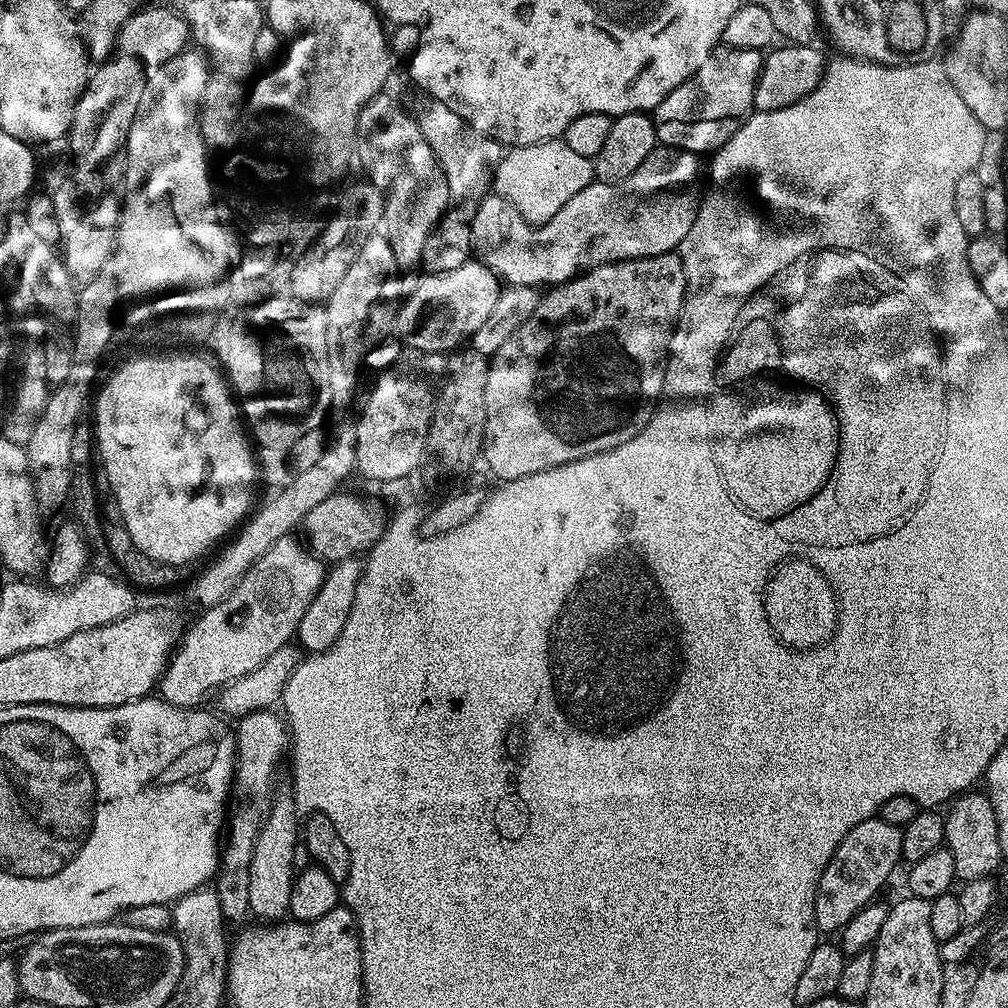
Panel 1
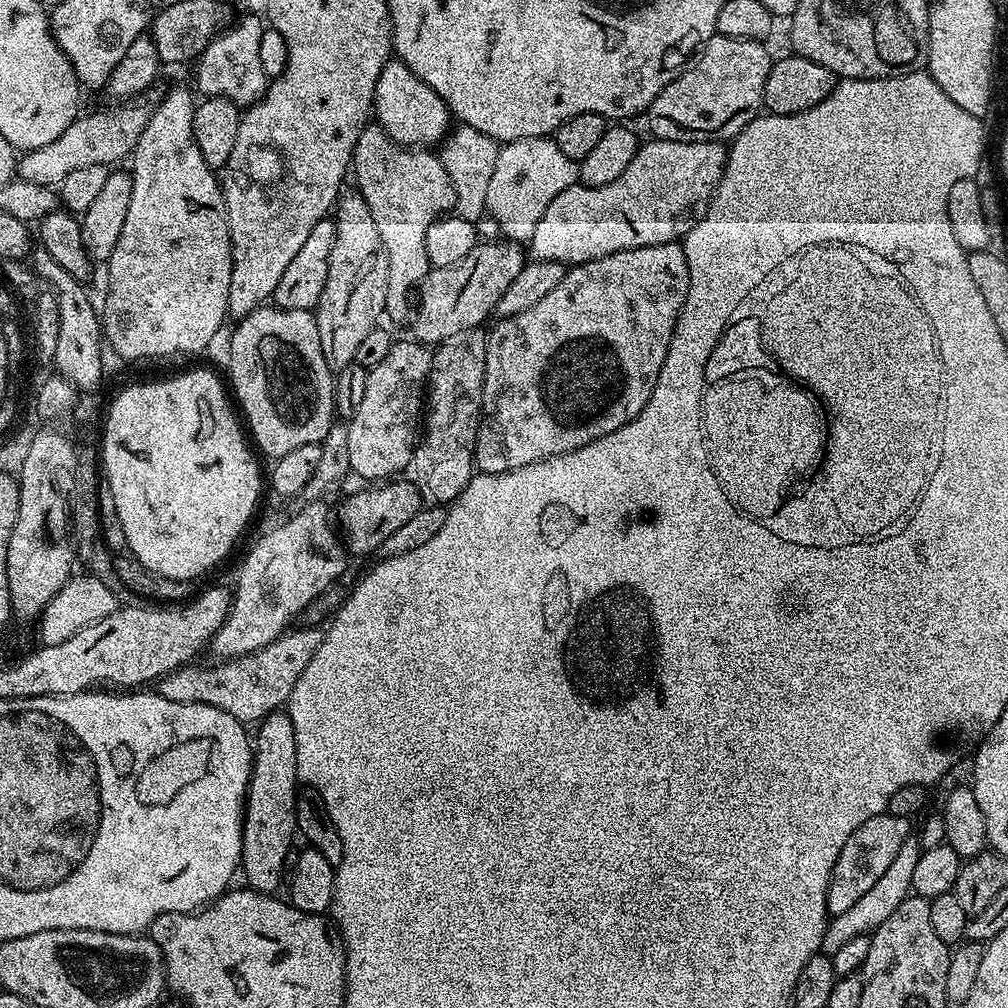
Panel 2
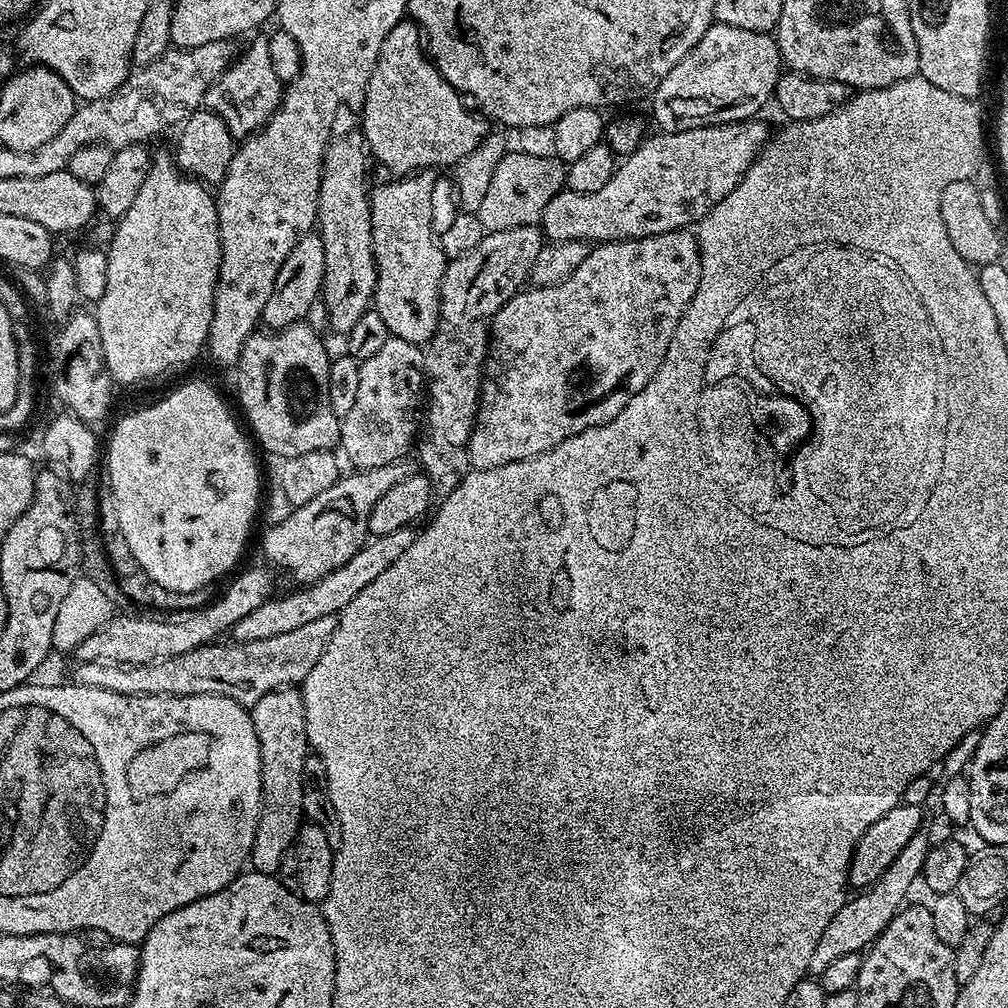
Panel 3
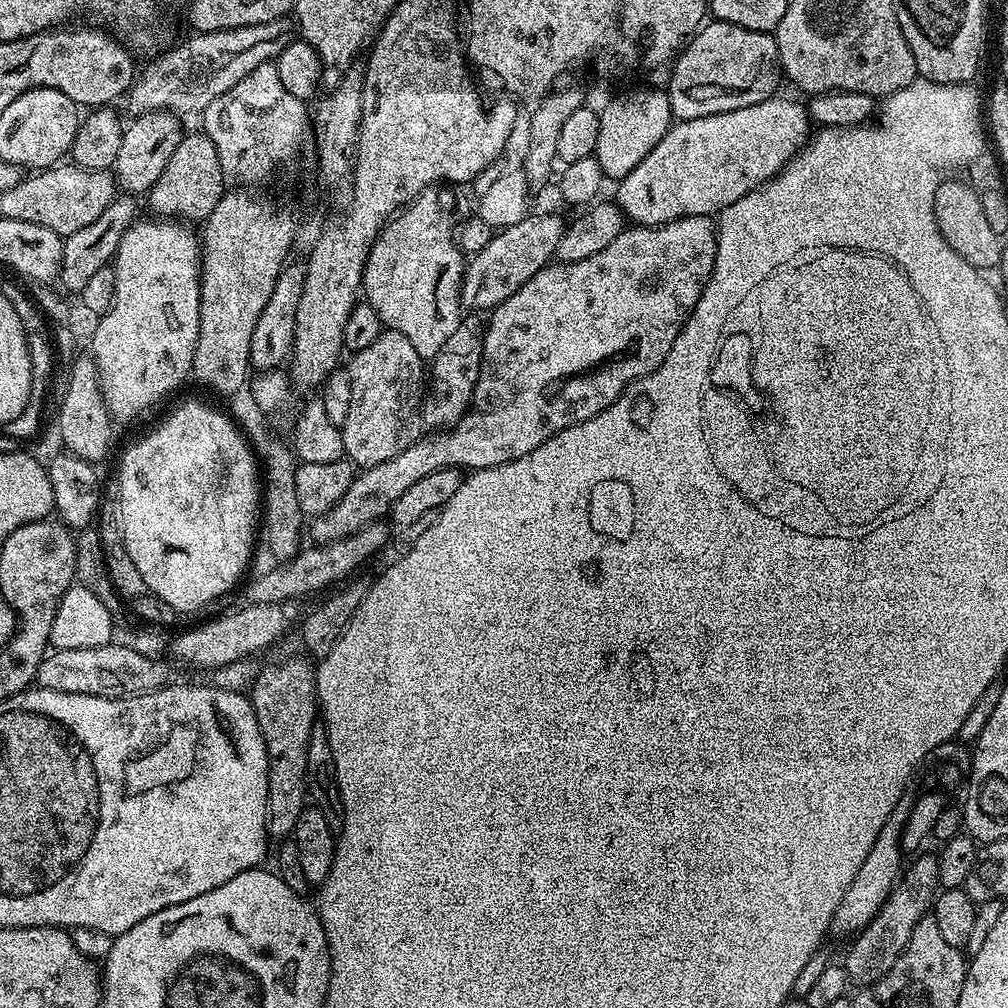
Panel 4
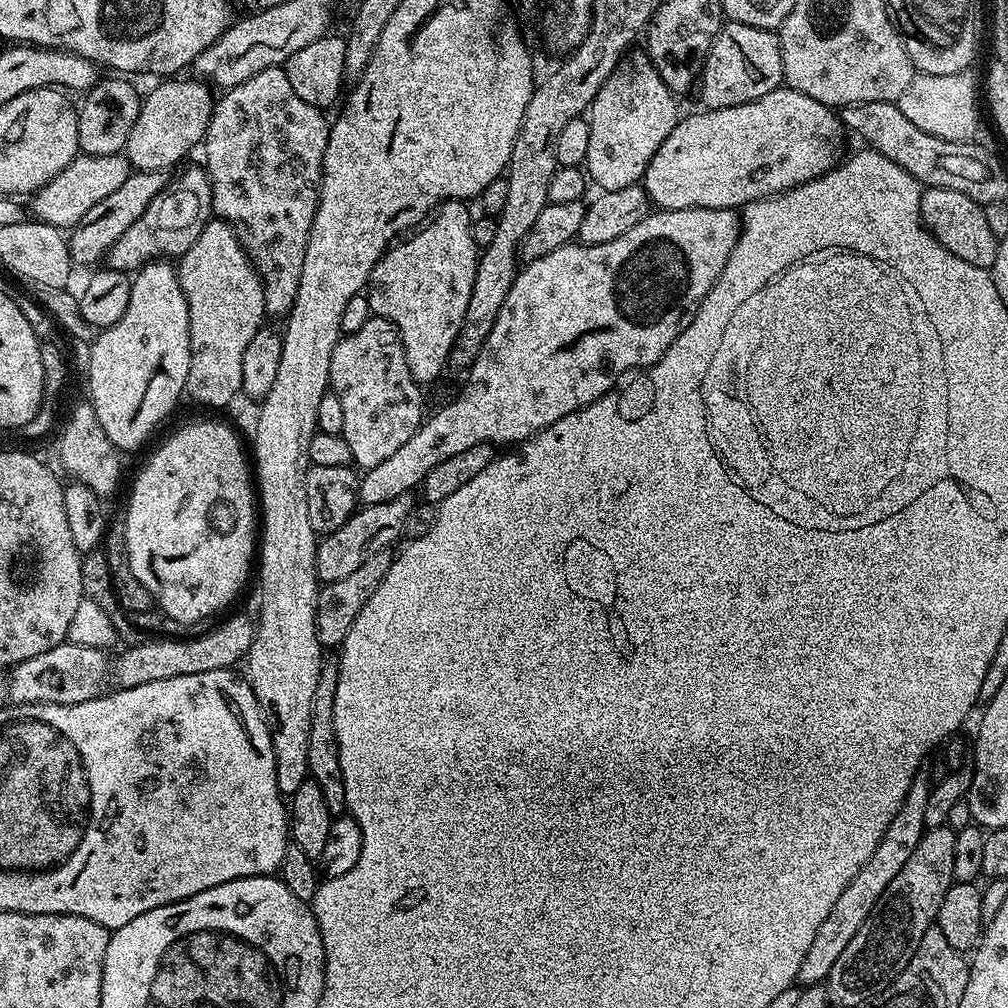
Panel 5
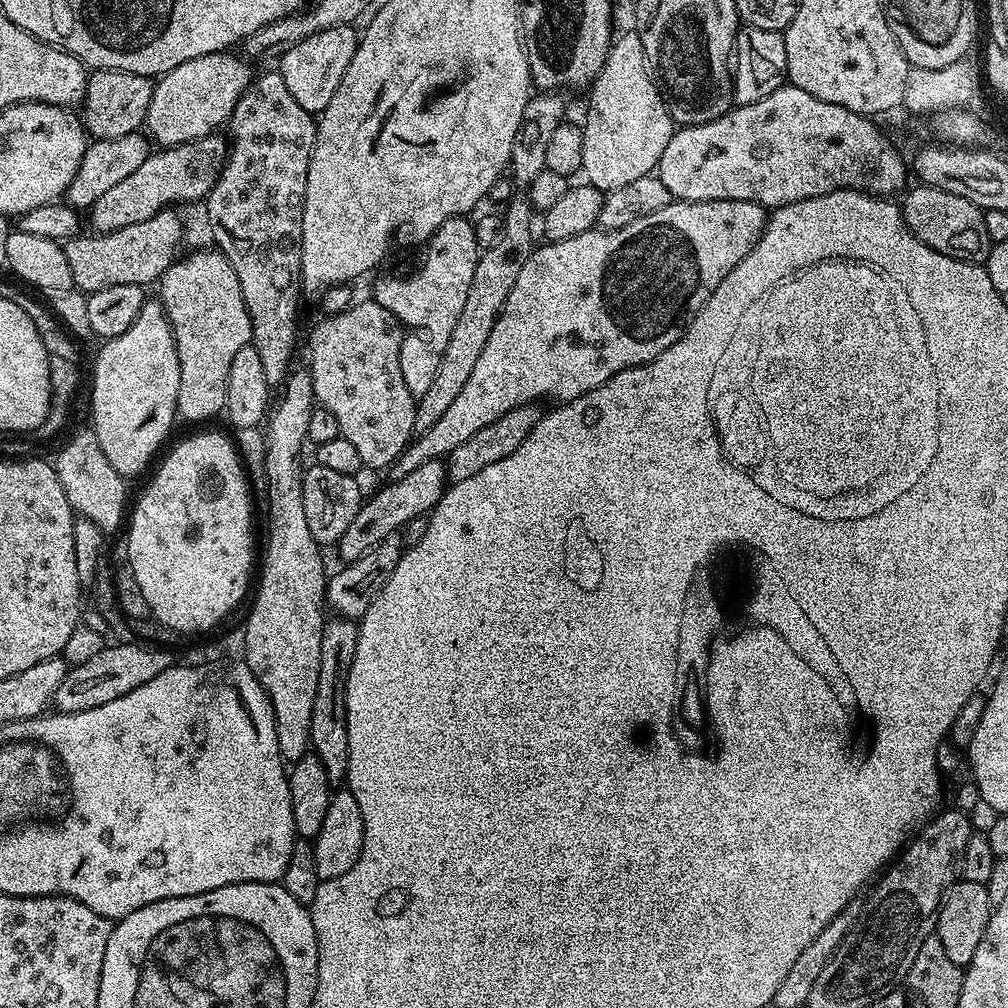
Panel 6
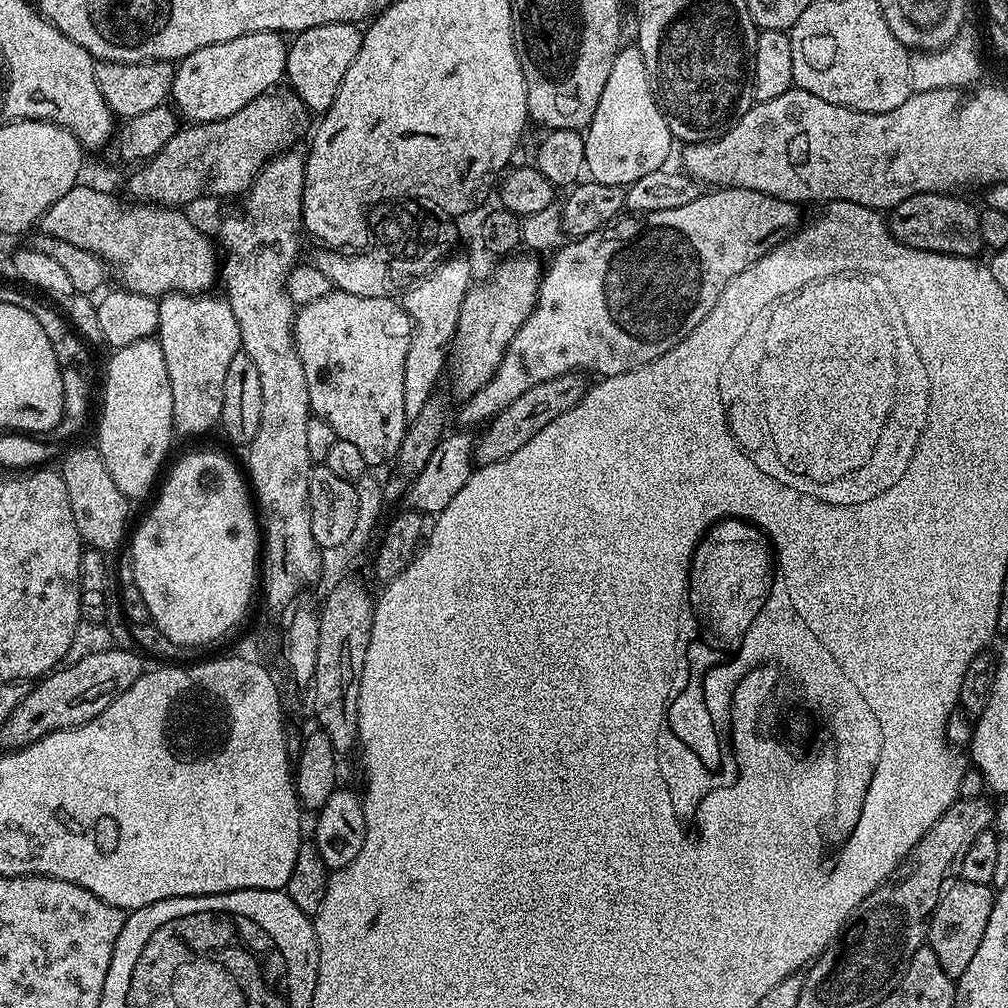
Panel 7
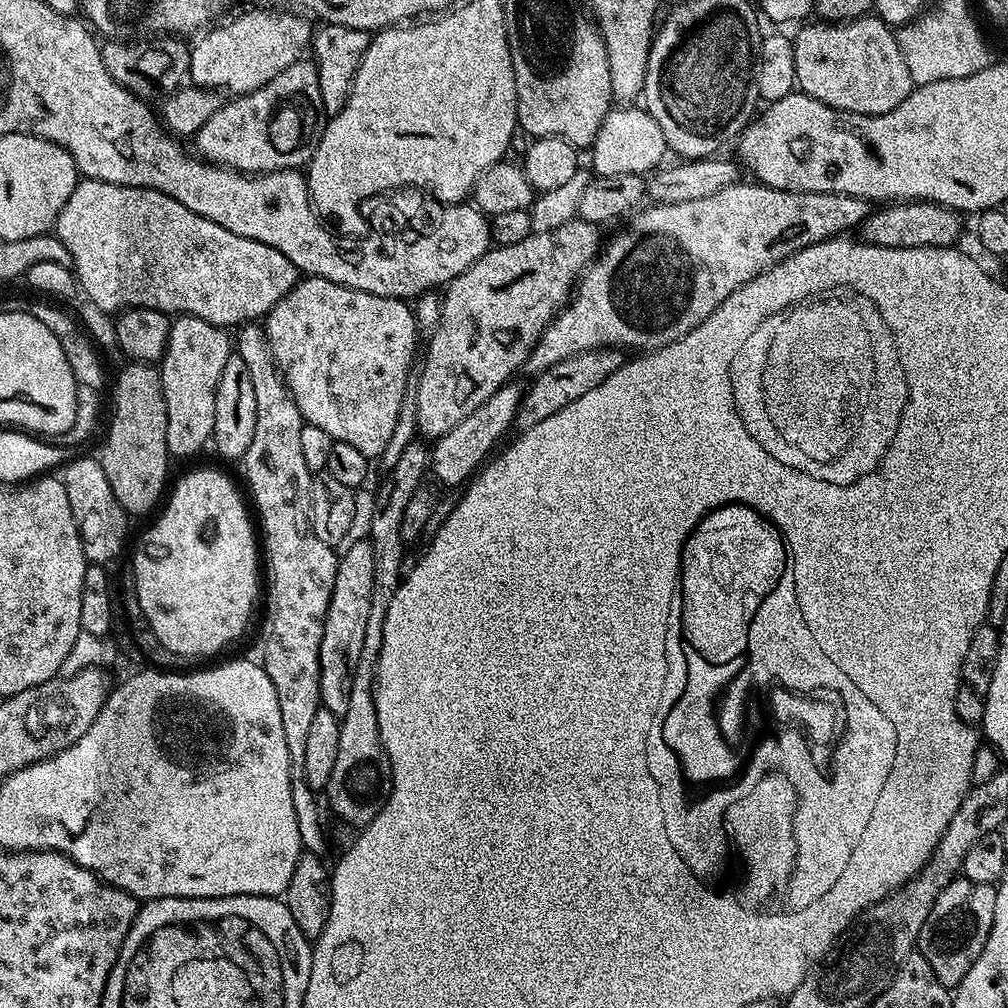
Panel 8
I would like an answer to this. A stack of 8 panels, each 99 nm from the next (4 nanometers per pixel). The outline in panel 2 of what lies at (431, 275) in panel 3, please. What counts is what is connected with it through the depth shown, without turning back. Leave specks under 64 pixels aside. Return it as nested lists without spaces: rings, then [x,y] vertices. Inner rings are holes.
[[[365,126],[362,130],[362,134],[358,138],[358,142],[352,151],[352,167],[350,172],[353,177],[356,175],[357,185],[355,184],[355,187],[358,189],[360,197],[366,202],[366,206],[370,206],[370,210],[374,214],[374,222],[378,226],[378,234],[382,234],[382,246],[388,255],[388,289],[386,290],[387,315],[389,317],[392,315],[394,319],[400,320],[404,315],[407,317],[410,312],[410,304],[408,308],[408,288],[415,289],[430,270],[430,265],[426,258],[426,230],[434,221],[440,219],[441,216],[445,215],[445,213],[453,207],[455,190],[452,188],[450,174],[446,172],[446,166],[443,165],[443,162],[435,151],[429,150],[424,146],[405,146],[399,144],[397,140],[391,140],[389,136],[384,133],[384,129],[379,126]]]

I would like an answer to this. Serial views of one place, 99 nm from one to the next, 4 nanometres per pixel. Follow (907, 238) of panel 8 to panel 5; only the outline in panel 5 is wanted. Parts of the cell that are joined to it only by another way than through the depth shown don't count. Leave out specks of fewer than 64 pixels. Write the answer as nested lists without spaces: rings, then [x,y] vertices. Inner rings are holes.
[[[925,187],[920,193],[920,217],[929,234],[942,242],[950,254],[958,254],[958,258],[970,262],[970,266],[991,269],[998,237],[986,223],[984,205],[966,198],[966,194],[958,194],[958,190]]]

